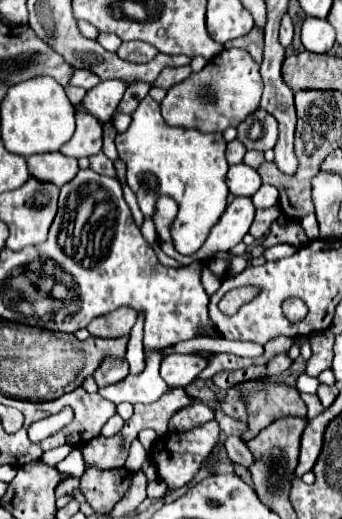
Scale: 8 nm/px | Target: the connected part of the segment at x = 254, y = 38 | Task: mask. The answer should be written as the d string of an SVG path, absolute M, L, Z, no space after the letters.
M253 27L245 37L229 41L225 47L245 47L251 53L251 57L257 63L261 63L261 57L263 57L263 31L257 29L257 27Z

